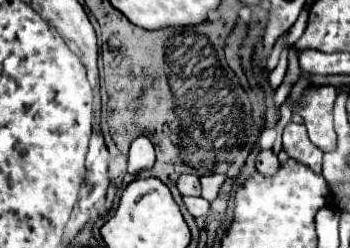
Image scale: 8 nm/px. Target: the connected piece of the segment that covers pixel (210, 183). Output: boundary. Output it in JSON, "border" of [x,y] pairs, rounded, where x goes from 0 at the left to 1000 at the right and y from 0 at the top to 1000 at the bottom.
{"border":[[[580,706],[574,714],[574,794],[591,810],[609,810],[637,730],[643,730],[643,706]]]}

